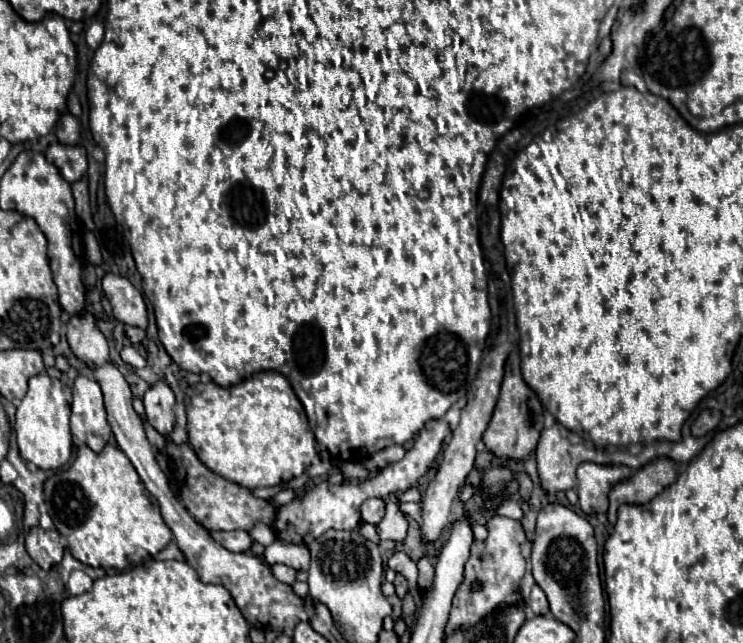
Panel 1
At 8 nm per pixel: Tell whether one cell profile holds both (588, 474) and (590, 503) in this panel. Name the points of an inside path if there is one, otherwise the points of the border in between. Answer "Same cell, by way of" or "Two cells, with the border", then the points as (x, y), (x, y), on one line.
Same cell, by way of (584, 489)

